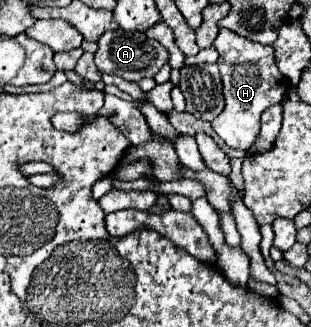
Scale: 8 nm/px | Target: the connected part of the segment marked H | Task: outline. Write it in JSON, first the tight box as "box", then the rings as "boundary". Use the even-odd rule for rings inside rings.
{"box":[211,29,289,151],"boundary":[[[221,29],[213,47],[219,51],[217,63],[223,77],[225,109],[215,117],[215,121],[211,121],[211,125],[215,133],[225,141],[225,145],[247,151],[259,135],[261,113],[267,107],[281,103],[285,93],[289,91],[289,85],[275,63],[275,51],[271,45],[253,43],[249,39],[235,35],[233,31]]]}

